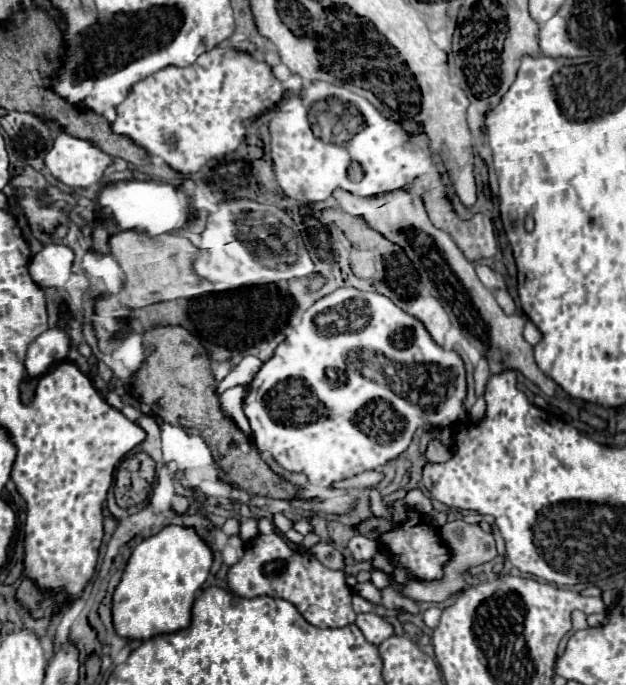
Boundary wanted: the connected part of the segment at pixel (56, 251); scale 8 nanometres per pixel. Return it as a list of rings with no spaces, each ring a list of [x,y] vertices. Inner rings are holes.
[[[44,245],[30,261],[28,271],[34,283],[42,289],[46,287],[64,287],[72,275],[74,253],[66,245]]]

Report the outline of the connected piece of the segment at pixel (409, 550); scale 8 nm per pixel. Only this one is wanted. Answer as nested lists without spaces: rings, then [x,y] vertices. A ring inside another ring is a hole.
[[[408,509],[406,521],[398,527],[380,535],[382,549],[390,555],[392,563],[400,569],[406,569],[412,579],[416,581],[436,581],[444,577],[444,565],[450,561],[450,549],[440,537],[440,529],[434,525],[432,517],[420,513],[416,509]],[[394,549],[394,551],[390,551]]]

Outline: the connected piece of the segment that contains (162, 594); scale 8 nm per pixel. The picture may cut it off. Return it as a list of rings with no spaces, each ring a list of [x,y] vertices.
[[[168,525],[142,541],[130,555],[122,579],[112,595],[112,623],[122,639],[152,639],[190,625],[194,593],[202,587],[212,567],[212,553],[192,527]]]

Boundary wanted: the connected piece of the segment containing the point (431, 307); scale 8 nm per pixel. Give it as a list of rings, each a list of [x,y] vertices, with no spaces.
[[[418,297],[414,299],[412,307],[408,309],[412,317],[422,321],[426,331],[430,333],[432,341],[436,345],[444,345],[444,335],[450,329],[450,319],[444,311],[444,307],[434,297]]]

